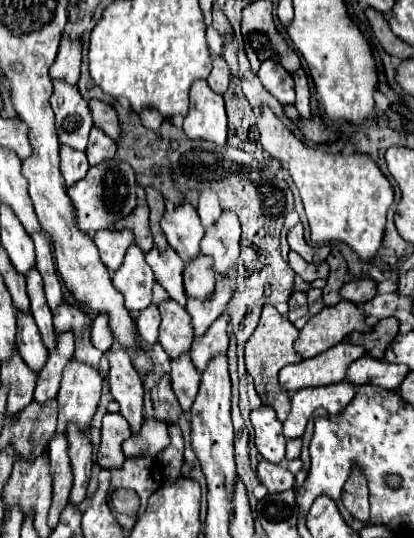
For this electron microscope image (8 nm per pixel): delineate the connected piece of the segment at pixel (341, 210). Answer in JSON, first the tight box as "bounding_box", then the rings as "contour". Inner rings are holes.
{"bounding_box":[258,108,394,262],"contour":[[[262,108],[258,130],[264,150],[288,168],[300,192],[312,242],[318,246],[344,242],[362,262],[372,262],[384,238],[388,208],[394,202],[394,190],[376,162],[366,154],[328,154],[308,148],[272,114],[270,108]]]}

